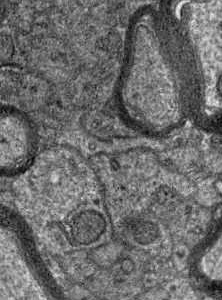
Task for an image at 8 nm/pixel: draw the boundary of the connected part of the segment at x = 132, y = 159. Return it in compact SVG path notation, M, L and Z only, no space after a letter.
M137 148L118 154L100 153L88 160L103 186L106 210L113 225L114 238L121 241L121 230L131 219L149 211L156 201L156 193L167 186L180 198L193 197L196 184L193 176L185 175L164 166L156 152Z

